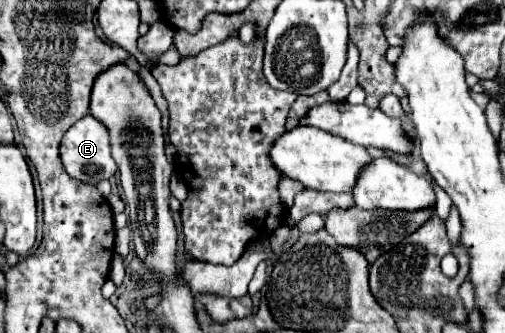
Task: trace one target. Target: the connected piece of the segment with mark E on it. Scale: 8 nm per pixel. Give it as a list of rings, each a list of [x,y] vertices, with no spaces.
[[[86,115],[80,119],[76,125],[72,125],[66,135],[62,137],[60,143],[60,157],[64,169],[76,177],[78,181],[86,181],[96,185],[102,179],[110,179],[116,173],[116,163],[110,155],[110,141],[108,141],[108,131],[102,123],[98,123],[92,115]]]

